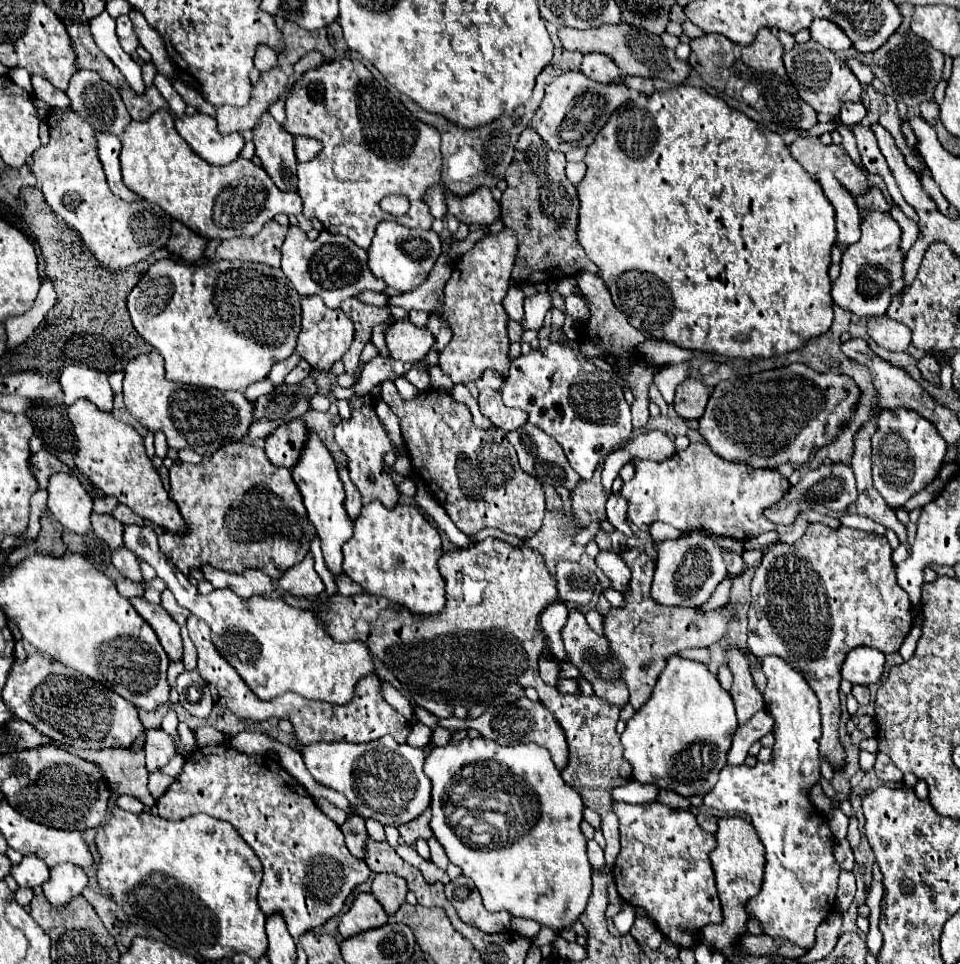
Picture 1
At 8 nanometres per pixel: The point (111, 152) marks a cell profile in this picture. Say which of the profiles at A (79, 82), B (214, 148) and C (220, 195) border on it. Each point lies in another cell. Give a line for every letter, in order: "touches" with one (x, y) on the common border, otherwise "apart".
A: touches (107, 133)
B: apart
C: touches (121, 173)

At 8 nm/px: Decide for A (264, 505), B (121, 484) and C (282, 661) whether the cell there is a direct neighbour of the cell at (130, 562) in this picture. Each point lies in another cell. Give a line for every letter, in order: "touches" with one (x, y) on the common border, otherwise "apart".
A: apart
B: apart
C: touches (130, 550)

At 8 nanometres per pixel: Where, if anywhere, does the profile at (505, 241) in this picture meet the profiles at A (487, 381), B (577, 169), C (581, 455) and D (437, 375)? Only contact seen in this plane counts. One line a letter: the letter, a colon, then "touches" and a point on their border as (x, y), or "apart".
A: touches (491, 370)
B: apart
C: touches (508, 372)
D: touches (445, 373)

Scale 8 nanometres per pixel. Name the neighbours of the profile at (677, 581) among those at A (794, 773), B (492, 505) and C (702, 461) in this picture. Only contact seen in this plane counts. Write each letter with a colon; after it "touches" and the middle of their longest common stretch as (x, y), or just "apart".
A: apart
B: apart
C: touches (714, 532)

